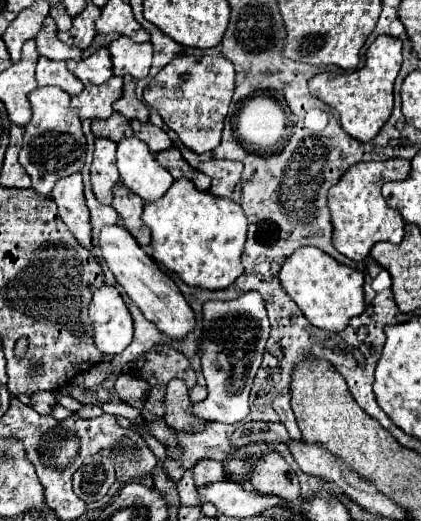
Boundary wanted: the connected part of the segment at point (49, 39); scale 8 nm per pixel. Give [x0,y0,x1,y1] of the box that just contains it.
[35,17,83,61]

